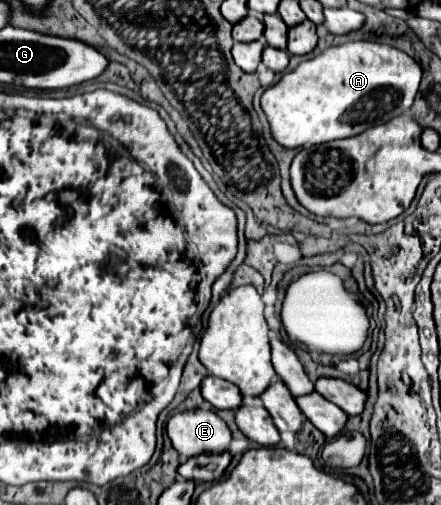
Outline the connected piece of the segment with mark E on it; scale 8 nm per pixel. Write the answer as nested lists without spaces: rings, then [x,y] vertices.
[[[190,409],[176,413],[166,425],[172,447],[182,457],[202,453],[224,453],[230,447],[232,433],[226,421],[214,409]]]

